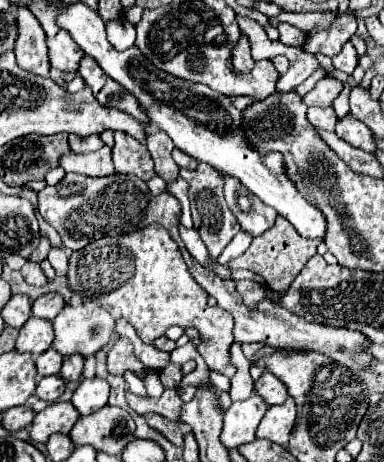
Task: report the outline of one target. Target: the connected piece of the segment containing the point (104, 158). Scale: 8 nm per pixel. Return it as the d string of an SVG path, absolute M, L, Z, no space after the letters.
M103 146L97 152L91 154L67 154L59 162L67 172L77 172L77 174L87 174L87 176L111 176L115 174L113 160L111 160L111 148Z

